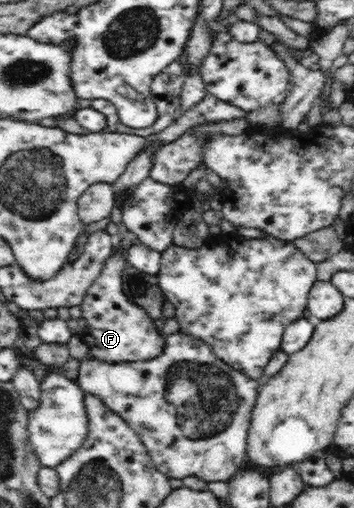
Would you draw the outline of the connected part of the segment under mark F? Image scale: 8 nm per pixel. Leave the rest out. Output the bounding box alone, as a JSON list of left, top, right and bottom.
[78,249,164,362]

